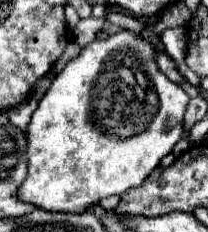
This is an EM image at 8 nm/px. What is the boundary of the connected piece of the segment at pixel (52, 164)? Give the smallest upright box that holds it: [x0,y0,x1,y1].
[18,31,190,213]

